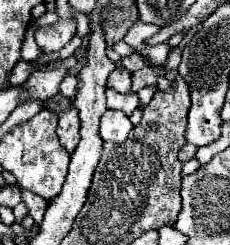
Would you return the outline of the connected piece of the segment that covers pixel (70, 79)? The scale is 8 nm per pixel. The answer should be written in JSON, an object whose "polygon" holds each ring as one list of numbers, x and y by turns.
{"polygon":[[65,76,61,84,59,85,59,92,69,99,75,98,77,92,77,77,76,76]]}

